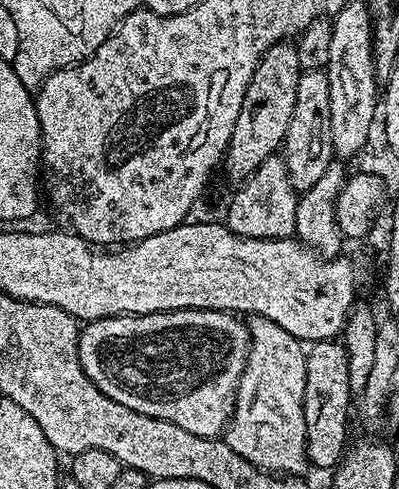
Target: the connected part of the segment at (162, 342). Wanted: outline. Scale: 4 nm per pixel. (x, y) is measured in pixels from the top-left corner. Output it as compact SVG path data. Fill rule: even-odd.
M168 310L165 314L118 314L115 318L99 318L87 323L79 331L78 357L86 376L110 400L118 400L118 404L126 404L134 412L142 412L146 416L154 416L158 420L166 420L170 424L178 424L178 428L186 428L186 432L194 432L194 436L215 438L223 435L224 428L232 412L232 404L236 400L236 385L244 371L248 359L248 327L237 315L222 310Z

